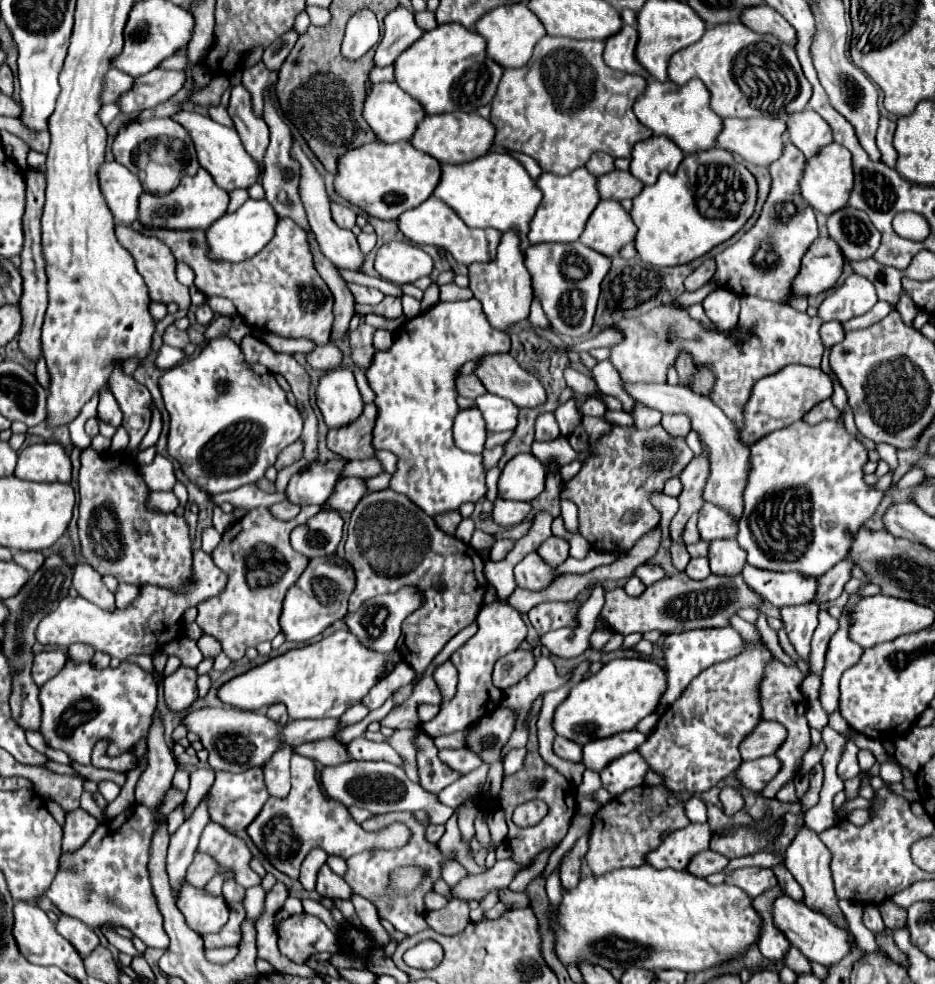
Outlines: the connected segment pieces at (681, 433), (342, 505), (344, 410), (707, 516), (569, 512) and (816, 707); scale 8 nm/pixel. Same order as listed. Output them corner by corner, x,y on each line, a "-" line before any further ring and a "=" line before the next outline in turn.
667,414
667,416
663,416
661,426
669,432
669,436
675,436
675,438
687,438
687,434
691,432
691,422
683,414
=
343,478
337,482
333,496
327,500
327,506
331,506
337,512
353,512
357,502
369,494
367,484
363,478
=
335,368
321,376
317,386
317,404
327,428
343,428
363,412
363,398
349,368
=
705,502
703,508
699,510
697,528
699,528
701,540
707,540
707,542
717,538
733,538
737,534
737,524
733,522
733,518
711,502
=
559,500
559,506
561,506
561,518
563,518
563,524
571,530
571,532
577,532
577,508
571,500
=
819,700
809,702
806,718
809,726
819,730
820,732
828,724
828,716
822,708

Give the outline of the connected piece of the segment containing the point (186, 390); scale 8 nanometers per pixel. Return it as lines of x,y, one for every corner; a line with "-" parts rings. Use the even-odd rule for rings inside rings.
227,336
211,340
197,356
185,358
181,366
163,372
159,388
165,408
171,416
169,454
175,460
179,460
187,476
209,494
229,492
263,478
265,470
275,464
279,452
293,444
295,440
299,440
303,430
299,410
287,402
287,396
283,388
277,384
273,372
269,372
263,366
247,364
241,348
-
219,380
229,382
229,390
225,394
217,392
215,388
215,382

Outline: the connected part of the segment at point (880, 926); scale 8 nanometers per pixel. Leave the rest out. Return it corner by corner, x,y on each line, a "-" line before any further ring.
867,905
863,908
862,921
872,933
881,932
885,929
882,916
877,906

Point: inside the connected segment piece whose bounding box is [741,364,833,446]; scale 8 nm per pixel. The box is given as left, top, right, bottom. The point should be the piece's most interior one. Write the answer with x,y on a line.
776,401

